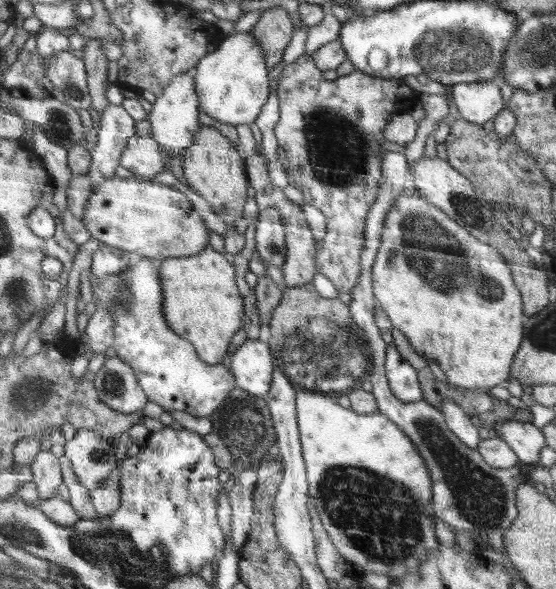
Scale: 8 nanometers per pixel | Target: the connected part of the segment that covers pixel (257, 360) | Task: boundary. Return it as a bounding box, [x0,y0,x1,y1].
[230,339,276,396]

